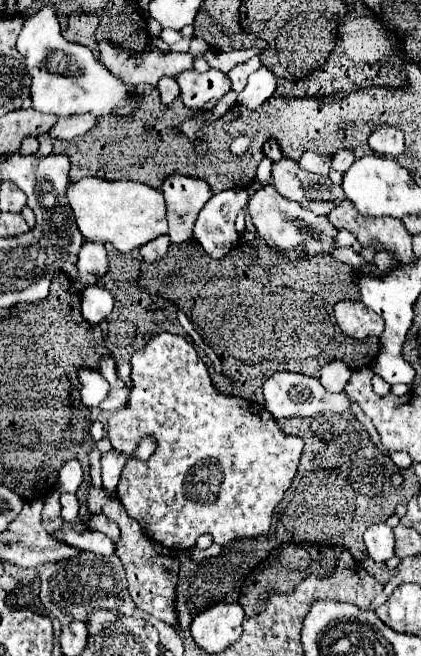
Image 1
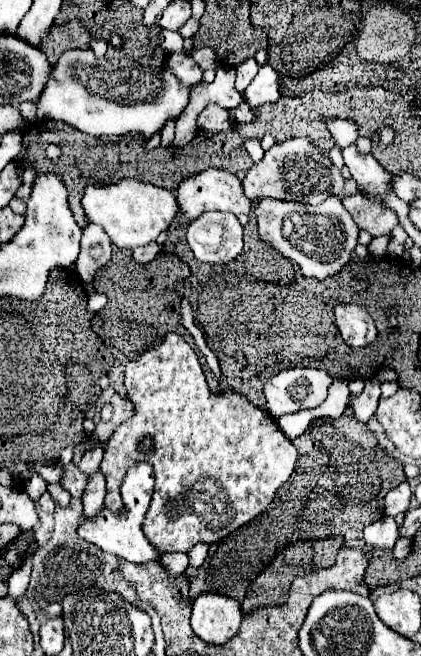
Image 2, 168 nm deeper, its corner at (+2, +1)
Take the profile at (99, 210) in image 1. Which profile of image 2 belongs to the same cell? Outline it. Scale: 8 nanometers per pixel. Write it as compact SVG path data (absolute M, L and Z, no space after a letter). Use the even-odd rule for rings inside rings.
M132 178L100 188L88 186L82 198L82 206L88 220L100 224L110 236L112 244L116 244L118 248L136 248L154 242L164 230L168 230L178 214L178 202L174 192Z

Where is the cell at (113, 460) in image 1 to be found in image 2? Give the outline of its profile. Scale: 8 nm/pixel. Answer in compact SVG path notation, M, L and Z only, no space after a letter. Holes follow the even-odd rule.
M96 472L88 478L86 488L84 488L84 496L82 496L82 504L84 504L84 516L82 520L88 520L92 516L96 516L104 506L104 494L106 494L106 480L102 476L102 472Z

